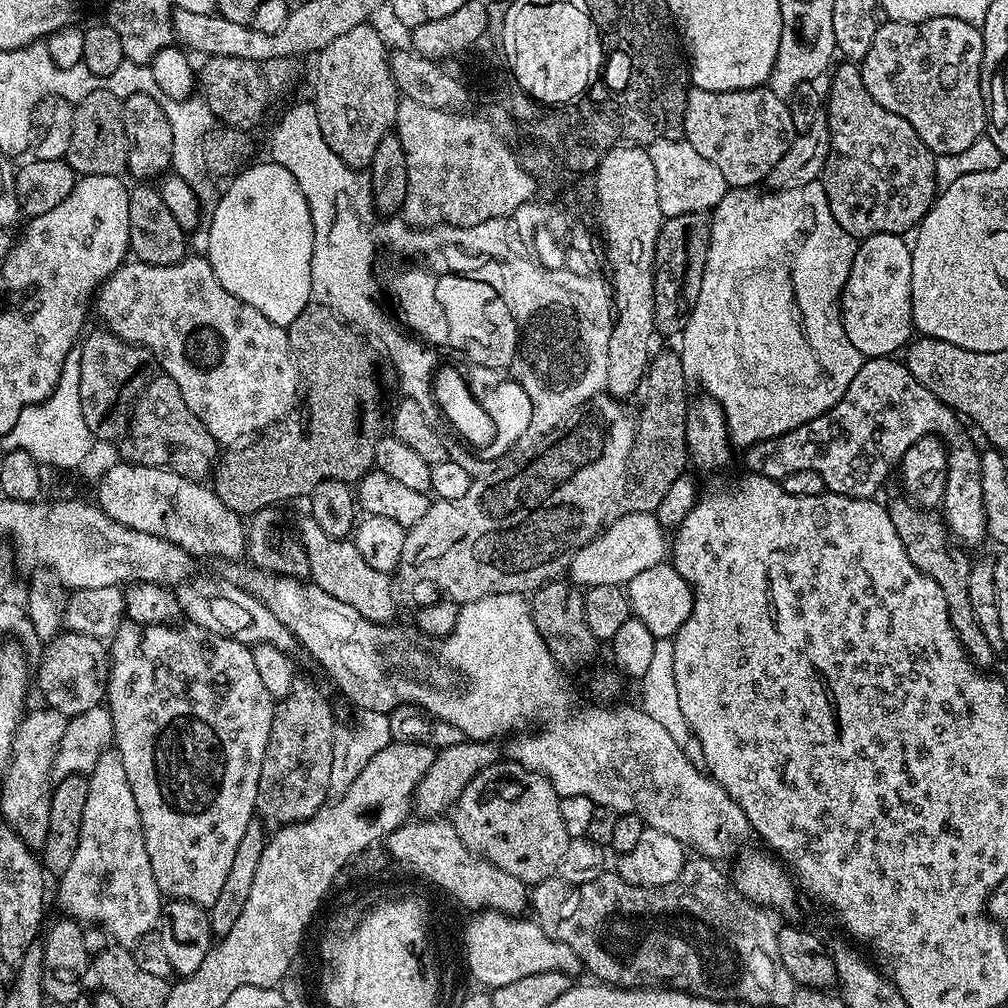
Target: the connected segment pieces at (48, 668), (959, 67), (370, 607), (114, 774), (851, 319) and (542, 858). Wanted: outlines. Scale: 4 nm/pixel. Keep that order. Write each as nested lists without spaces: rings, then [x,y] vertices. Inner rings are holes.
[[[61,630],[43,648],[40,665],[34,668],[34,684],[40,687],[44,695],[43,703],[47,707],[71,718],[86,714],[86,710],[94,710],[105,703],[110,663],[110,648],[105,641],[90,638],[90,634]]]
[[[930,18],[922,22],[888,20],[881,23],[864,60],[859,61],[862,82],[878,106],[906,118],[936,156],[959,154],[986,132],[986,92],[982,87],[984,33],[962,18]]]
[[[304,518],[301,522],[298,539],[310,562],[308,576],[311,583],[326,590],[330,598],[338,598],[338,602],[346,602],[346,606],[354,606],[354,610],[358,610],[358,614],[362,614],[362,618],[370,622],[387,624],[397,619],[398,596],[389,573],[374,570],[374,566],[370,566],[370,562],[366,562],[366,558],[358,554],[355,543],[345,542],[343,539],[326,534],[326,530],[322,530],[322,526],[318,526],[318,522],[310,518]]]
[[[114,750],[105,751],[87,777],[86,810],[82,810],[78,850],[74,850],[70,866],[58,878],[60,908],[64,911],[61,913],[77,922],[104,928],[117,945],[131,946],[159,925],[162,894],[158,882],[154,882],[154,870],[150,870],[142,818],[138,814],[138,802],[134,802],[134,790],[130,790],[130,778],[126,778],[126,769],[122,767],[122,758]]]
[[[874,234],[857,243],[839,305],[846,338],[850,338],[861,356],[892,356],[913,339],[911,269],[912,249],[903,235]]]
[[[515,762],[504,763],[492,764],[470,781],[451,809],[450,823],[458,830],[458,838],[466,842],[471,852],[476,852],[482,858],[494,862],[494,866],[514,874],[514,878],[523,884],[540,884],[556,876],[558,858],[562,858],[570,839],[566,834],[566,825],[562,823],[561,797],[542,774]]]

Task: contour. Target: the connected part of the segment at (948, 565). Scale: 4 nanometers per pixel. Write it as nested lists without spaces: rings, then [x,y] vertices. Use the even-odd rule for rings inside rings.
[[[904,498],[894,501],[893,504],[889,503],[887,510],[894,522],[894,530],[898,530],[898,538],[902,538],[902,546],[906,546],[910,562],[914,562],[918,570],[934,578],[934,582],[938,582],[938,586],[942,589],[942,594],[946,597],[946,610],[950,614],[950,626],[954,626],[960,645],[964,647],[964,653],[971,658],[977,668],[991,669],[991,664],[998,658],[998,652],[987,642],[986,635],[982,634],[973,607],[970,606],[969,575],[973,561],[963,560],[952,549],[953,541],[950,539],[948,526],[935,511],[913,506]]]

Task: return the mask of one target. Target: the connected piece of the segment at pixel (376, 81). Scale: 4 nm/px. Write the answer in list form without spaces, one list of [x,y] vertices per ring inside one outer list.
[[[371,23],[354,26],[354,30],[346,30],[346,34],[334,38],[330,46],[326,46],[315,57],[316,60],[316,124],[318,135],[326,138],[330,150],[346,162],[346,166],[357,170],[369,167],[374,158],[374,150],[378,142],[388,132],[393,131],[401,95],[396,90],[396,83],[388,65],[389,49],[384,49],[384,40],[380,32],[372,28]]]

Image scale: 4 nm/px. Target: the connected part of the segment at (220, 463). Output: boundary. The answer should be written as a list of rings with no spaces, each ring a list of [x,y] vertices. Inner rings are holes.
[[[310,302],[302,314],[298,314],[298,318],[288,324],[286,331],[296,362],[296,403],[281,420],[264,429],[251,442],[235,450],[225,451],[228,453],[225,456],[223,453],[217,459],[210,473],[212,491],[242,518],[251,518],[258,510],[279,505],[279,500],[311,497],[318,482],[341,480],[355,485],[368,472],[373,471],[376,443],[386,428],[386,412],[384,416],[380,409],[380,384],[376,381],[376,368],[372,365],[373,353],[348,324],[326,305]]]

